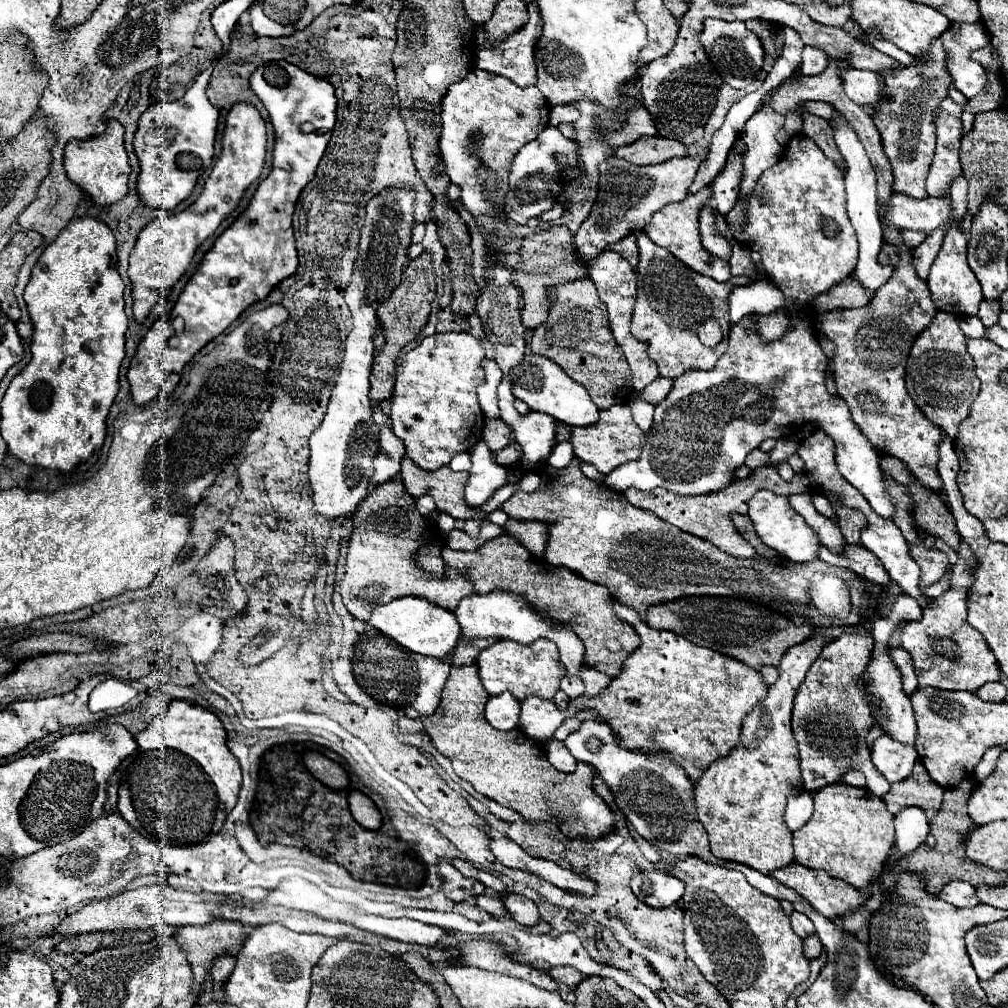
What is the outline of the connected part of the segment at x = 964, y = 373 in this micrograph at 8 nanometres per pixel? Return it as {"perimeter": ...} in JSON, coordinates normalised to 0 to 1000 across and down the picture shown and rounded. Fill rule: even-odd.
{"perimeter":[[[933,309],[923,324],[909,334],[899,364],[899,386],[915,410],[948,438],[950,422],[962,412],[962,404],[972,388],[966,358],[958,348],[958,334],[950,324],[948,313]]]}

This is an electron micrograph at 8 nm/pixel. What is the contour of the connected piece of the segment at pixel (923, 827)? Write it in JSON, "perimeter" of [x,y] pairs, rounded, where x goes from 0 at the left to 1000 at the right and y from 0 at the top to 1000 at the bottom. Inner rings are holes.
{"perimeter":[[[901,801],[899,805],[891,807],[887,813],[889,820],[889,842],[903,848],[913,838],[919,836],[919,830],[923,826],[919,809],[911,801]]]}

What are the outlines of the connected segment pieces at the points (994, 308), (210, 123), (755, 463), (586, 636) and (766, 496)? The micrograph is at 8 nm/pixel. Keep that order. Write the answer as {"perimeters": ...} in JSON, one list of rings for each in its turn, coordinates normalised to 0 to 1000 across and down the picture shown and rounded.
{"perimeters":[[[[974,299],[972,301],[972,309],[970,314],[978,324],[984,324],[990,320],[990,313],[992,313],[992,299]]],[[[194,80],[179,100],[151,102],[141,112],[133,136],[133,150],[139,158],[137,193],[143,203],[171,209],[190,191],[196,176],[208,166],[216,108],[206,100],[204,86],[206,80]]],[[[748,445],[748,447],[744,449],[744,453],[740,455],[740,461],[742,461],[744,465],[752,465],[752,463],[756,463],[756,461],[764,461],[764,453],[762,453],[758,447]]],[[[494,531],[482,537],[470,549],[450,547],[442,543],[440,557],[468,576],[472,590],[482,590],[498,584],[520,592],[530,600],[534,608],[538,608],[538,612],[563,620],[579,638],[579,660],[589,662],[603,672],[611,672],[611,668],[617,664],[617,656],[635,640],[635,632],[629,628],[627,620],[613,616],[605,600],[607,590],[601,582],[585,578],[565,564],[552,563],[538,553],[530,553],[510,533]]],[[[754,486],[754,489],[748,489],[746,495],[742,499],[742,513],[748,519],[748,525],[754,529],[754,535],[770,545],[774,551],[778,551],[784,557],[808,557],[812,553],[812,531],[800,521],[800,517],[796,517],[796,511],[788,509],[788,505],[784,505],[782,493],[770,491],[763,486]]]]}

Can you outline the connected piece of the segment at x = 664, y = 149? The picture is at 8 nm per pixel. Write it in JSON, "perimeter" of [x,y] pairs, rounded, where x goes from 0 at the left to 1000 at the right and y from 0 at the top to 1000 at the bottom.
{"perimeter":[[[635,136],[633,140],[609,148],[611,156],[617,156],[629,164],[651,164],[665,156],[679,156],[681,146],[667,138],[657,136]]]}

